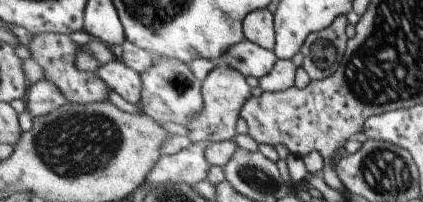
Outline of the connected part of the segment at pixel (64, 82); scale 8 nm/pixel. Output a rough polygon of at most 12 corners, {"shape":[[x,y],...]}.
{"shape":[[37,32],[33,59],[71,104],[109,101],[71,36]]}

